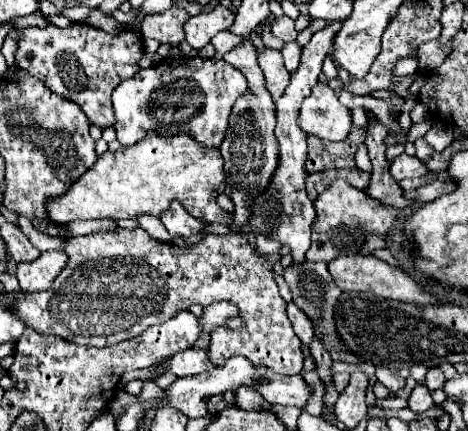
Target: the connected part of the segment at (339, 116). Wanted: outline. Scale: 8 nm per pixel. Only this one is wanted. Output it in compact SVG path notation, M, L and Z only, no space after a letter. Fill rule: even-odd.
M327 84L313 86L311 94L303 100L297 122L303 132L331 142L347 138L353 126L351 110L337 100L337 94Z

